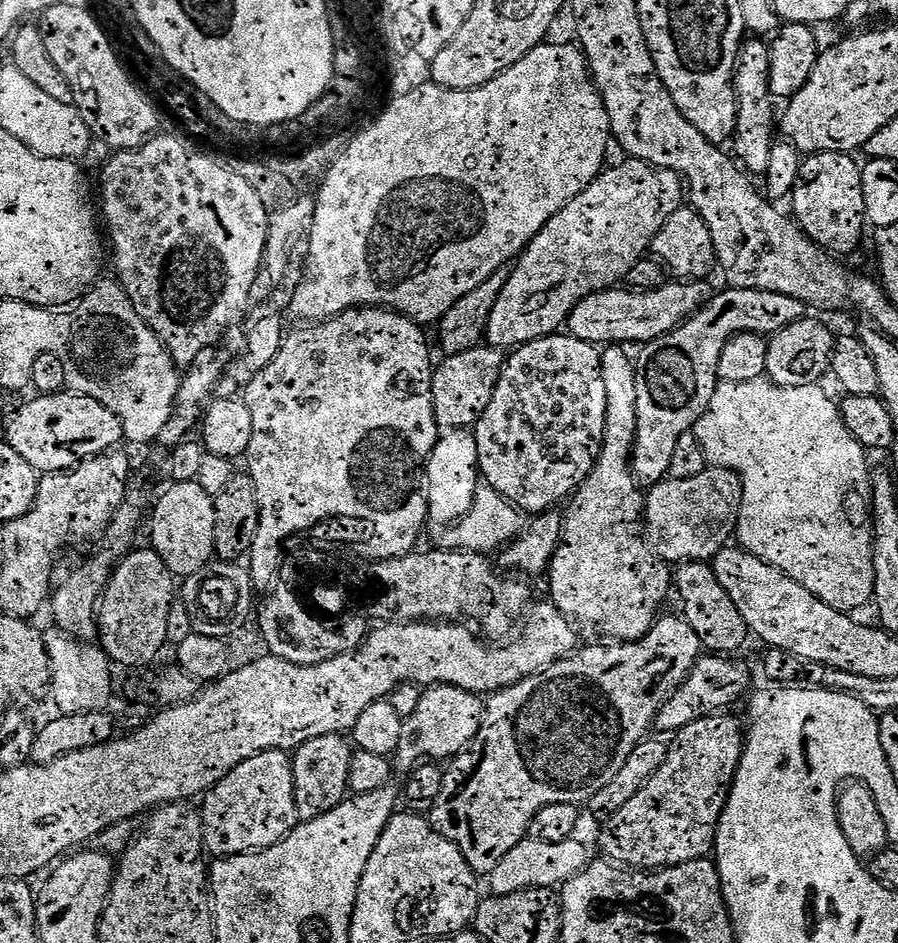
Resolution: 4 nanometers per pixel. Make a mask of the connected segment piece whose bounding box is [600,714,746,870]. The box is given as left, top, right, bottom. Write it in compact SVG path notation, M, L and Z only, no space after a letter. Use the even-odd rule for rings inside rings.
M728 714L703 716L680 729L675 737L676 745L671 745L663 766L648 779L642 790L638 790L638 794L634 794L634 798L630 798L630 802L626 802L626 806L604 820L604 829L600 832L600 848L609 861L632 870L663 870L682 866L686 861L701 859L707 853L704 851L713 847L716 828L724 813L724 803L732 791L732 779L736 777L736 767L740 765L746 739L745 729L740 729L739 722L732 716L724 715Z

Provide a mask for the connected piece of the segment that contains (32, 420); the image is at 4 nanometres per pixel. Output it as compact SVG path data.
M65 390L35 399L26 401L9 418L2 436L38 474L66 472L90 456L103 456L124 440L120 419L94 398Z

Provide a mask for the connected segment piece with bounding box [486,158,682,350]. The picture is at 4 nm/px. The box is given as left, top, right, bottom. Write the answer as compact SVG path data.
M625 159L625 164L616 164L605 167L598 179L590 186L586 186L586 190L582 190L582 194L578 194L578 198L574 198L565 206L558 214L554 214L554 218L550 218L550 222L546 222L546 226L538 233L538 235L528 243L527 248L520 253L515 261L514 267L508 272L508 281L502 290L502 294L498 294L498 302L494 302L494 310L490 314L490 322L488 323L488 331L486 340L491 347L497 350L515 350L521 344L526 342L534 342L543 336L551 336L559 333L561 329L568 323L568 316L574 310L574 306L578 306L578 302L582 302L582 298L586 298L595 292L605 292L608 288L615 288L621 283L620 280L652 247L652 239L658 234L658 230L662 230L669 218L671 218L677 210L682 206L682 180L677 173L671 168L653 168L644 160Z

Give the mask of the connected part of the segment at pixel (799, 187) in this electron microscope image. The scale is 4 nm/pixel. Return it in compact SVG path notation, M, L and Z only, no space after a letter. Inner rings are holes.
M818 152L801 163L800 176L792 190L790 203L796 213L794 219L821 249L832 254L852 252L860 244L866 229L864 195L862 194L862 168L846 152Z

